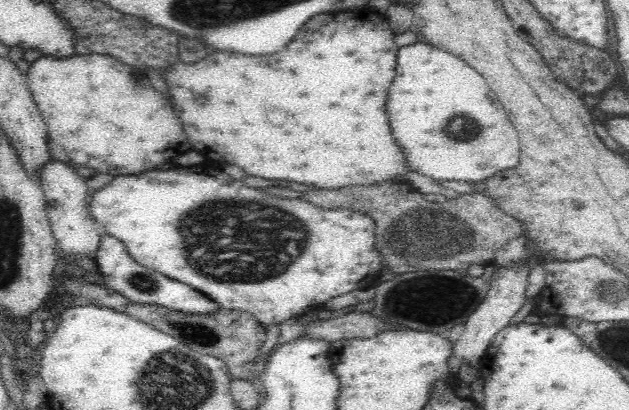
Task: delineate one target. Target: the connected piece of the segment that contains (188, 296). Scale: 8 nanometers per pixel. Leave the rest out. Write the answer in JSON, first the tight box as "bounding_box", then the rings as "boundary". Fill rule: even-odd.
{"bounding_box":[93,232,217,314],"boundary":[[[106,232],[100,236],[97,244],[97,250],[93,252],[94,262],[101,275],[103,275],[104,286],[117,290],[119,294],[123,294],[125,298],[129,298],[135,304],[143,304],[143,302],[153,302],[171,310],[179,310],[179,312],[189,312],[191,314],[207,314],[217,310],[217,303],[208,299],[203,293],[199,292],[192,286],[167,278],[159,272],[141,266],[128,253],[125,243],[117,240],[112,234]]]}

